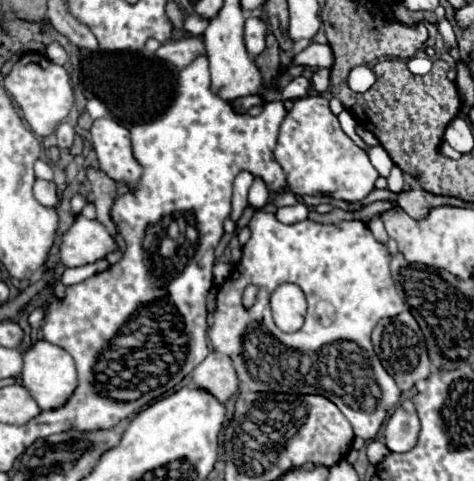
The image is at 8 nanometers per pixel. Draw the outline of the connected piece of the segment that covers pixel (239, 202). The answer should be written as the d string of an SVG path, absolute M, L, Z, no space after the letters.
M240 172L233 182L233 211L231 211L231 219L239 221L243 209L248 207L248 192L253 184L254 176L247 172Z

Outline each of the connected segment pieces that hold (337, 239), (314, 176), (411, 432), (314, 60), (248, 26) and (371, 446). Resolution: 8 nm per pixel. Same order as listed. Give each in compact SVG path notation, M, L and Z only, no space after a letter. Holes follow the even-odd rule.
M261 211L261 213L257 213L257 215L251 219L248 228L251 230L251 239L249 239L247 245L243 247L243 257L241 257L241 261L235 265L231 277L229 277L229 279L219 287L219 291L217 291L217 309L215 309L215 313L213 313L213 325L211 325L211 329L209 329L209 341L211 341L213 349L215 349L217 353L223 353L223 355L231 357L239 381L241 381L249 391L279 391L279 393L295 393L295 395L301 395L301 393L321 393L321 395L329 397L329 399L341 409L341 413L343 413L343 415L347 417L347 421L353 425L353 431L355 431L357 437L373 439L373 437L377 435L379 427L383 425L387 413L389 413L389 411L399 403L399 399L401 399L401 391L399 391L399 387L395 385L393 377L383 369L383 365L381 365L379 357L375 355L375 351L371 351L371 331L373 331L373 327L375 327L383 317L395 317L397 313L401 313L401 311L405 309L401 297L397 295L397 289L395 289L395 285L393 285L393 279L391 279L391 271L389 271L389 261L391 261L391 257L389 257L389 253L387 253L387 247L385 247L381 241L377 241L377 239L373 237L373 233L369 231L369 227L367 227L363 221L359 221L359 219L343 221L339 227L321 225L321 223L315 223L315 221L309 221L309 219L299 221L299 223L293 223L293 225L285 225L285 223L281 223L273 213L263 213L263 211ZM283 283L295 283L295 285L299 285L299 287L303 289L305 297L307 297L305 323L303 323L301 331L297 331L297 333L283 333L277 325L273 325L273 319L271 319L269 297L271 297L271 293L273 293L279 285L283 285ZM247 285L257 285L257 289L259 289L257 301L255 301L253 307L249 307L249 309L247 309L247 307L243 305L243 301L241 301L243 291L245 291Z
M307 95L295 101L281 125L275 159L285 171L289 191L295 195L329 195L355 203L373 191L379 177L367 153L343 133L339 119L329 109L329 99L321 95Z
M401 401L385 425L385 443L391 451L403 453L415 447L419 419L411 401Z
M311 45L311 49L303 49L291 61L291 65L307 65L307 67L331 67L333 51L329 45Z
M249 17L245 21L245 47L247 53L251 57L259 57L265 49L265 35L267 35L267 27L261 19Z
M372 440L367 444L367 457L369 462L376 465L389 453L389 449L386 445L382 444L378 440Z

